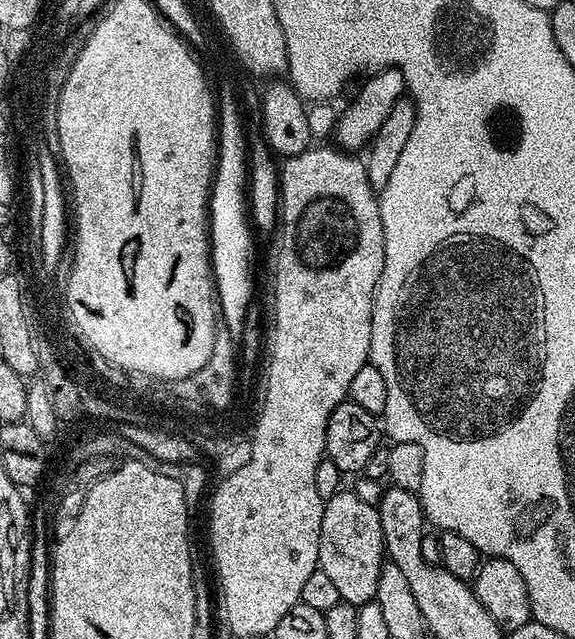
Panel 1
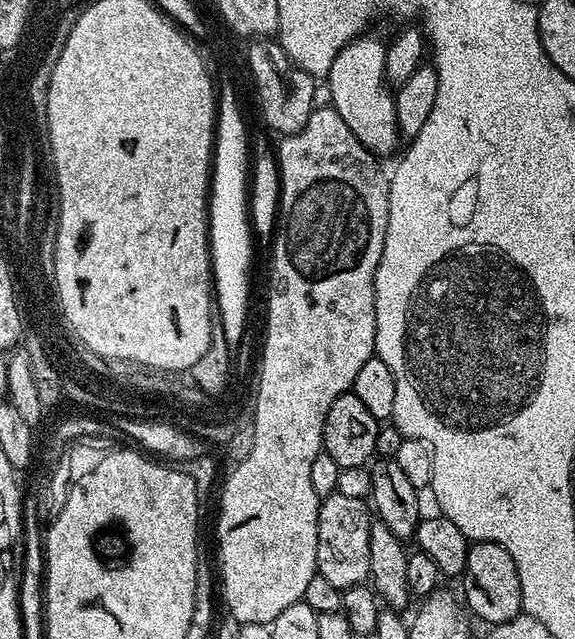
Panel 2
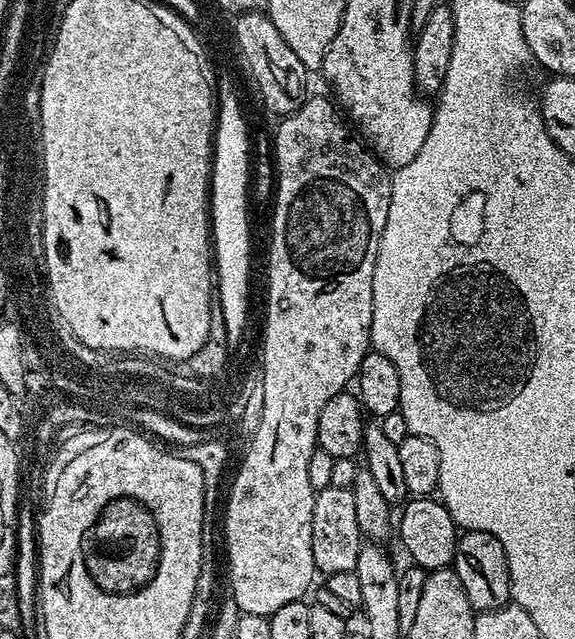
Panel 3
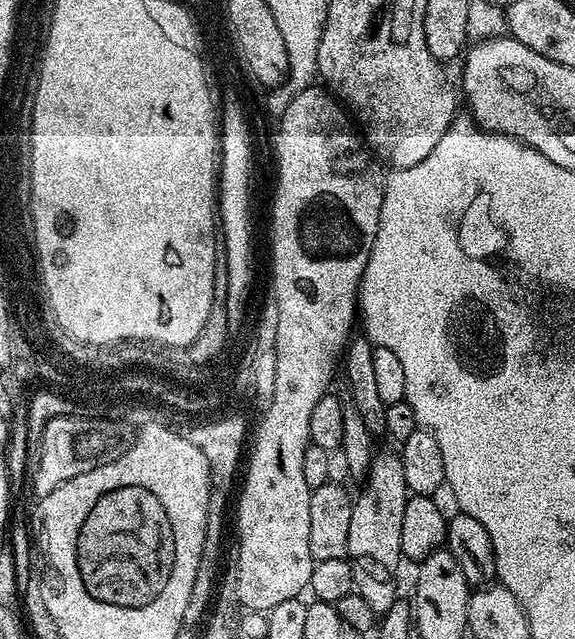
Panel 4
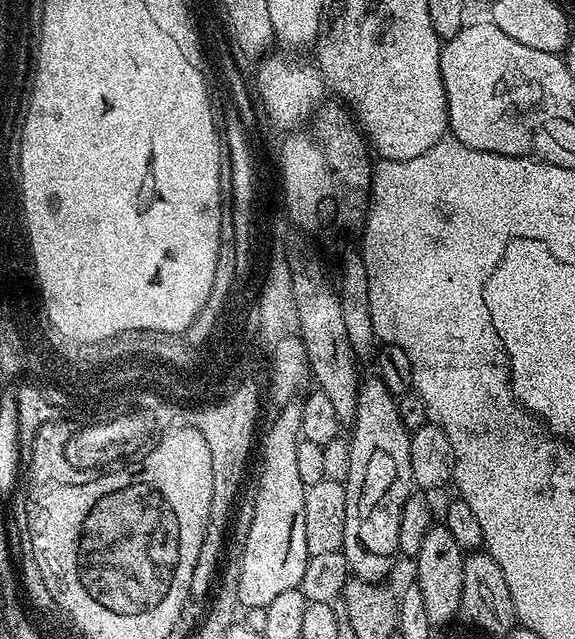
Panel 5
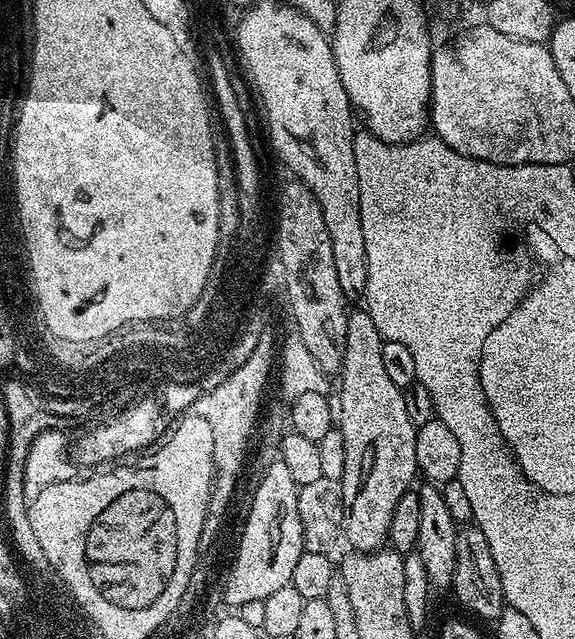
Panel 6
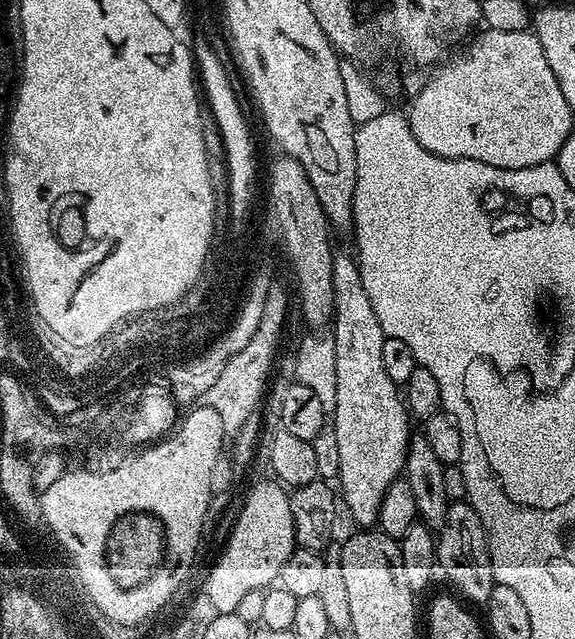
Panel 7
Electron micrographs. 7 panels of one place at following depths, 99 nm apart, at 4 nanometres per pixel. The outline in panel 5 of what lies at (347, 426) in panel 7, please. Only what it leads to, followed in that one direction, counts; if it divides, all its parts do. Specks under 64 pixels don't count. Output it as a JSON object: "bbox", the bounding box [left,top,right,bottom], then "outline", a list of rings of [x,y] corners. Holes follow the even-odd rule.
{"bbox":[342,374,414,582],"outline":[[[372,374],[368,380],[365,379],[360,386],[360,393],[356,398],[356,416],[352,419],[350,431],[352,436],[348,440],[350,446],[350,474],[344,480],[344,489],[346,490],[346,534],[342,534],[342,542],[344,557],[348,563],[348,571],[352,576],[357,576],[363,580],[374,580],[377,582],[387,581],[387,576],[392,572],[392,559],[397,559],[400,547],[398,546],[398,522],[402,522],[402,506],[406,506],[406,498],[412,495],[414,485],[412,483],[412,471],[410,470],[410,442],[412,441],[408,427],[402,422],[402,418],[398,414],[398,406],[396,405],[397,397],[390,394],[390,390],[386,390],[386,386],[380,380],[380,377]]]}

